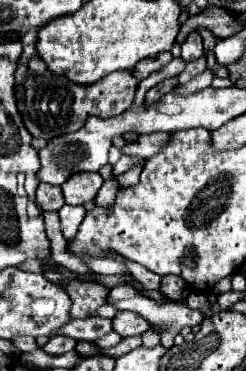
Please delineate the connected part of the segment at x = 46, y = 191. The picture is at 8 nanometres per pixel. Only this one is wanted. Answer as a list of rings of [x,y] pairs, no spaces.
[[[39,183],[37,187],[37,203],[43,211],[59,211],[65,203],[61,187],[59,185],[49,185],[49,183]]]

